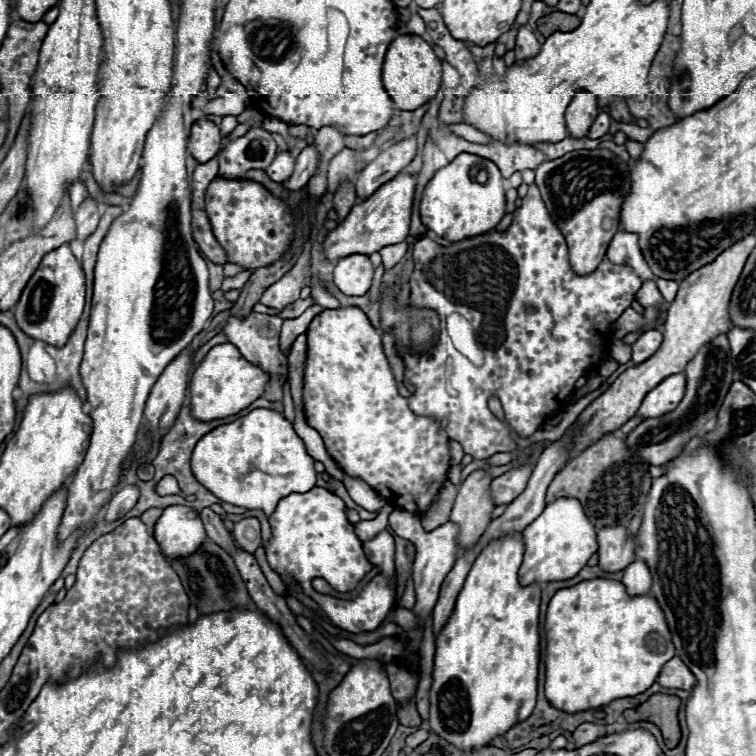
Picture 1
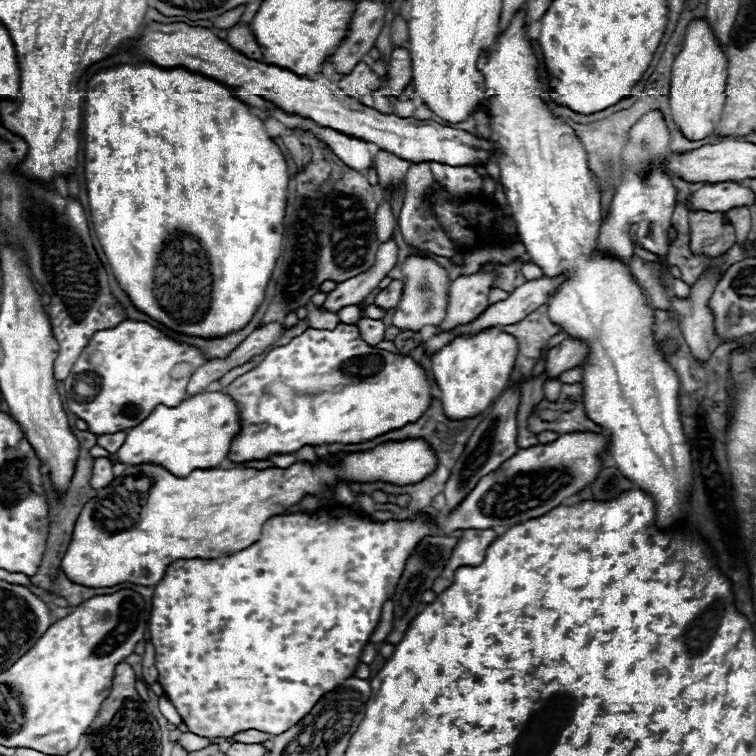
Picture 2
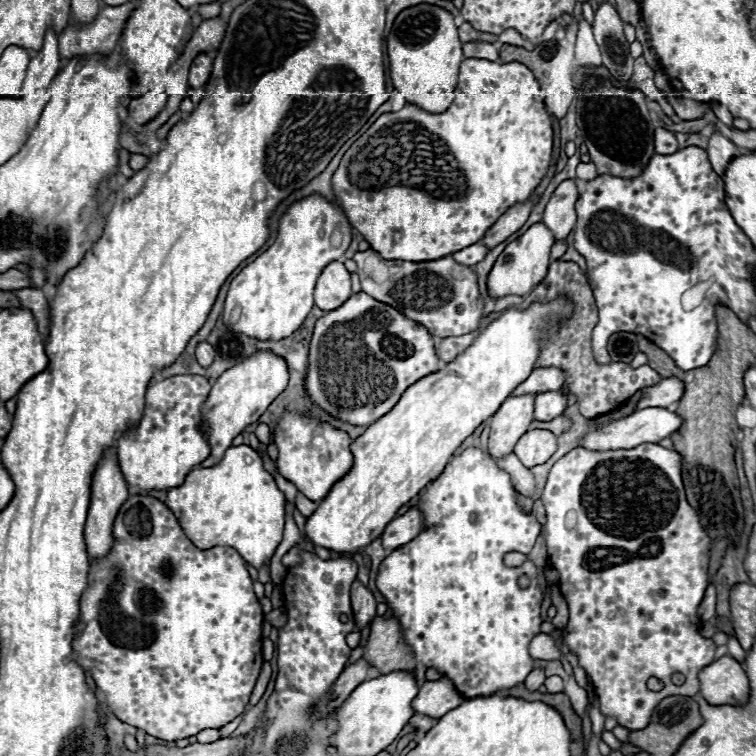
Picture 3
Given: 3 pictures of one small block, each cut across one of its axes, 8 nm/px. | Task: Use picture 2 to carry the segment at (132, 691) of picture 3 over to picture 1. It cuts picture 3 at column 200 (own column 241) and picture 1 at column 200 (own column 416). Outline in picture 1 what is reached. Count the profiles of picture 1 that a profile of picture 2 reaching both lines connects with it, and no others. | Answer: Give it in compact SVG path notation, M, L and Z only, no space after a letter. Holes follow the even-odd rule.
M174 504L164 508L158 518L154 538L166 558L184 558L198 550L198 546L206 540L206 532L200 514L194 508Z

